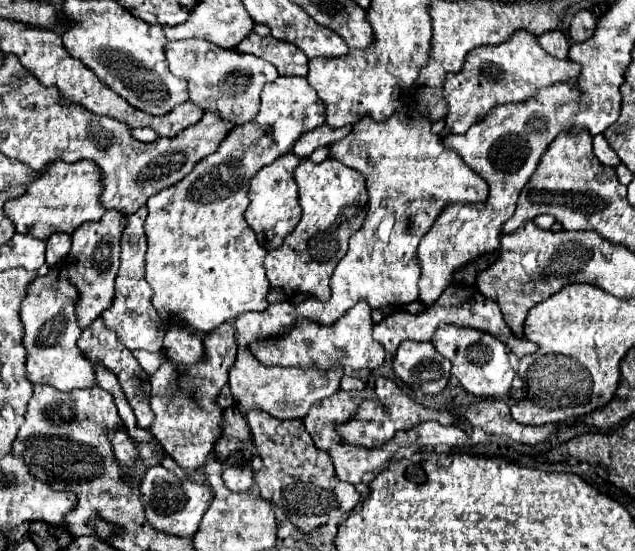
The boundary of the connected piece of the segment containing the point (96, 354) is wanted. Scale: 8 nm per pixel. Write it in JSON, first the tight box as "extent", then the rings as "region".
{"extent":[77,318,155,428],"region":[[[101,318],[95,320],[91,326],[87,326],[87,328],[83,330],[81,338],[77,340],[77,346],[79,346],[79,350],[83,352],[83,356],[85,356],[91,364],[101,364],[103,368],[111,370],[111,372],[119,378],[119,384],[121,384],[121,388],[123,388],[123,392],[125,392],[125,396],[127,396],[127,400],[129,400],[129,404],[131,404],[131,408],[133,408],[133,412],[135,412],[137,426],[139,426],[139,428],[149,428],[155,416],[153,416],[153,412],[151,412],[151,408],[149,408],[149,404],[147,404],[147,372],[145,372],[145,370],[141,368],[141,364],[135,360],[135,356],[131,354],[131,350],[127,350],[127,348],[123,348],[123,344],[119,344],[115,332],[107,330],[107,328],[103,326],[103,320],[101,320]]]}

